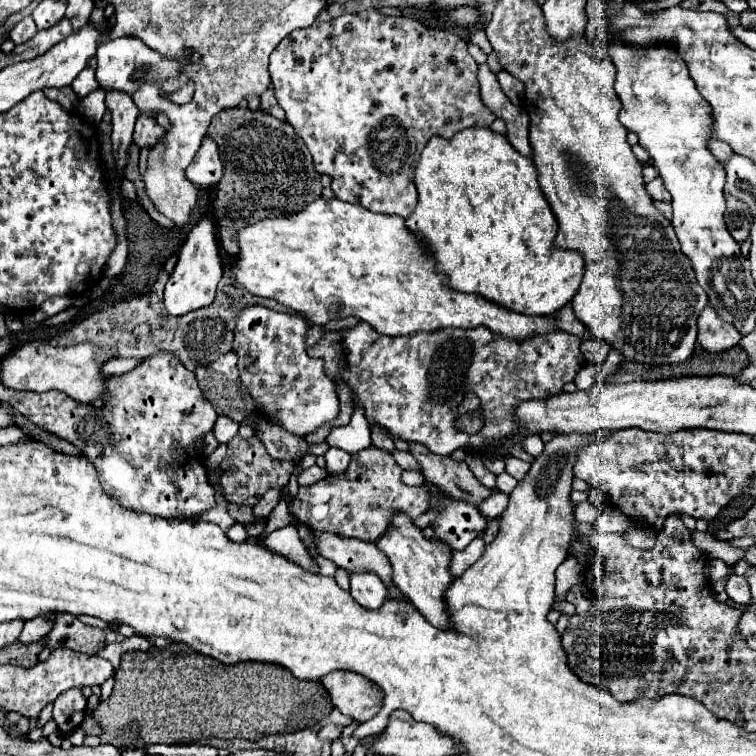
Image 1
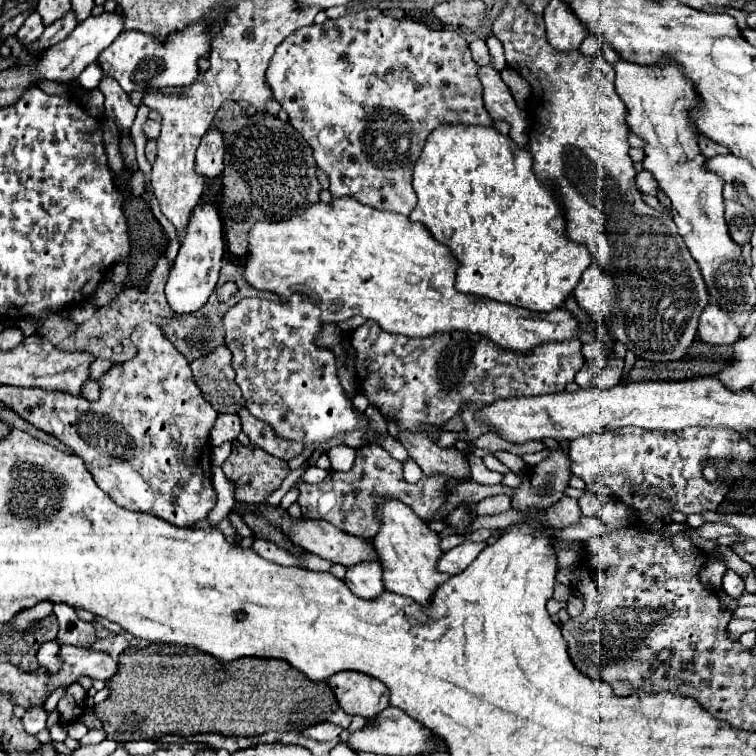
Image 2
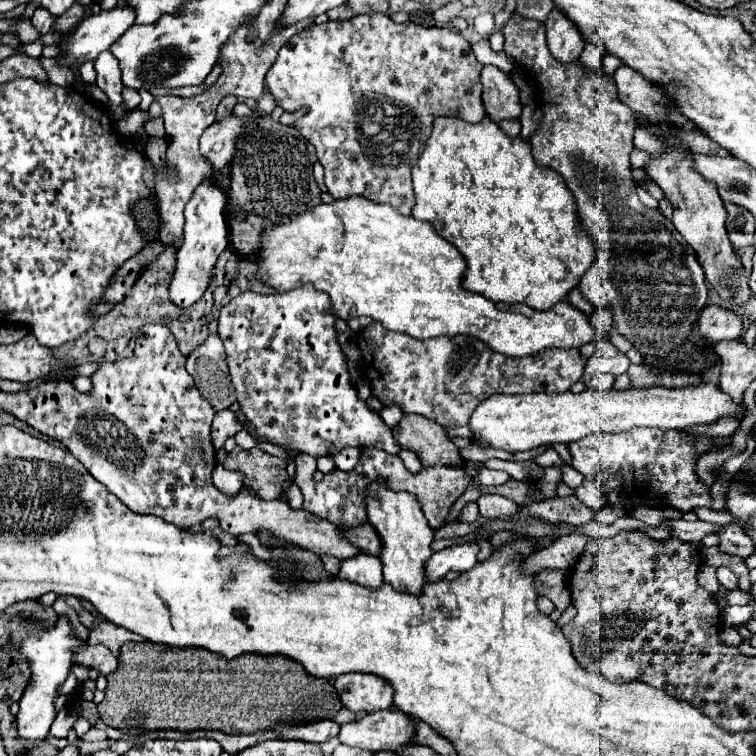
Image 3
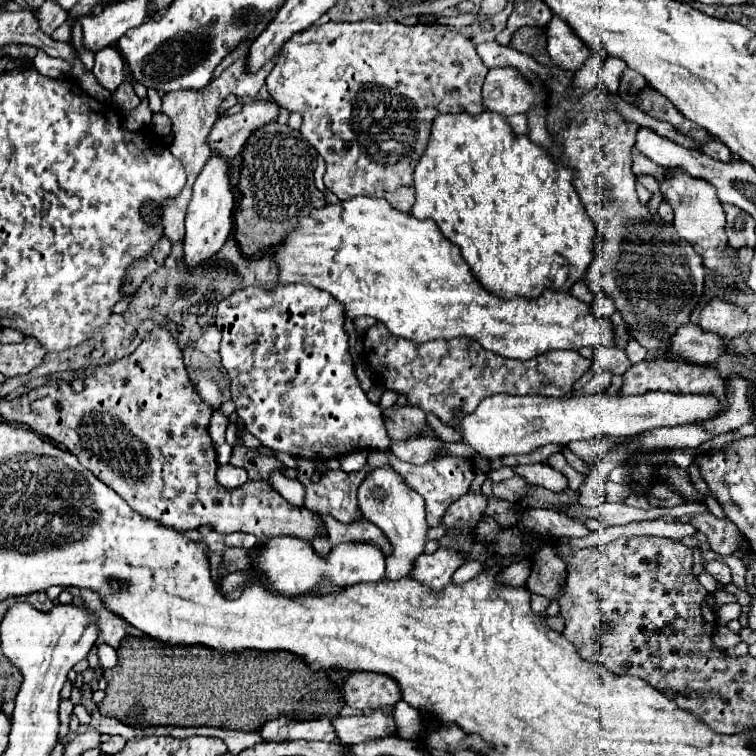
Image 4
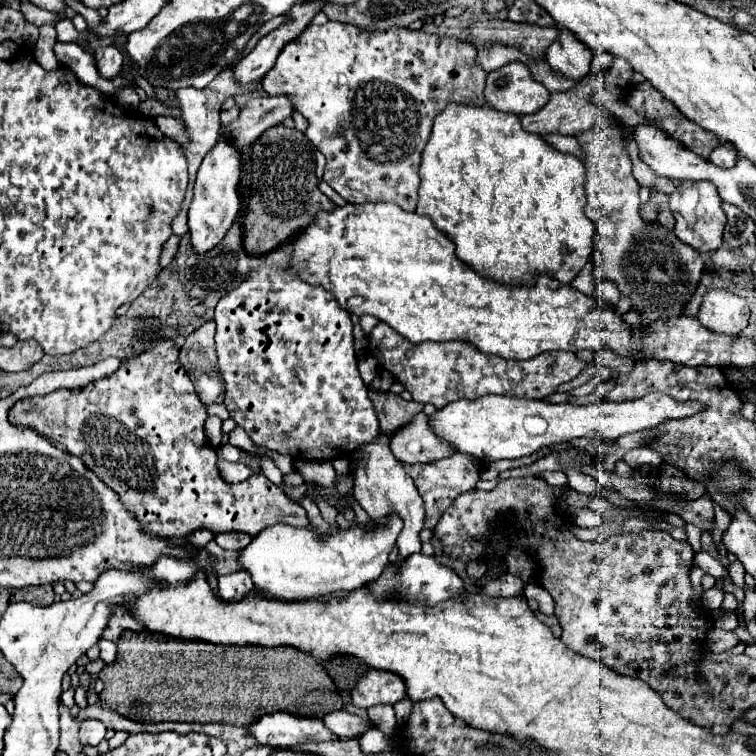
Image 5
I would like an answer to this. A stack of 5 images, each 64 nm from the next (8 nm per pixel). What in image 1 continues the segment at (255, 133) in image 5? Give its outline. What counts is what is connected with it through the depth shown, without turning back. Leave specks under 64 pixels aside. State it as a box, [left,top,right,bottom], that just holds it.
[184,138,222,188]

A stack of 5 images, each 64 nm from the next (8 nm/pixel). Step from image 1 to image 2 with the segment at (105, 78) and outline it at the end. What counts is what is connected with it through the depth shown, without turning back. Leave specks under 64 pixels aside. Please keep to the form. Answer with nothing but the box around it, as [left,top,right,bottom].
[98,22,224,92]

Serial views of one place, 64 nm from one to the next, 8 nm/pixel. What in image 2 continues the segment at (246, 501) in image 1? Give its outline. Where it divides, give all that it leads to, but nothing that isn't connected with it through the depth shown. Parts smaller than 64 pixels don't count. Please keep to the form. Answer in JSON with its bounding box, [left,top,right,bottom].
[222,440,290,504]

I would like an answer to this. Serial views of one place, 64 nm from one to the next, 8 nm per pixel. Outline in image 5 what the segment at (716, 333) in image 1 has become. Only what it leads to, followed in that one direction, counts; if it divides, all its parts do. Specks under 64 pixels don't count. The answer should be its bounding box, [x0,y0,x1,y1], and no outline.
[698,290,750,336]

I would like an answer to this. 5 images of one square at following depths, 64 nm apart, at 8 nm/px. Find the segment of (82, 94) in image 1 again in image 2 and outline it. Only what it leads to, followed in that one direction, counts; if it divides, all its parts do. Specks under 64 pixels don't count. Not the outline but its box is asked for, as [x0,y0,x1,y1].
[76,62,102,90]

